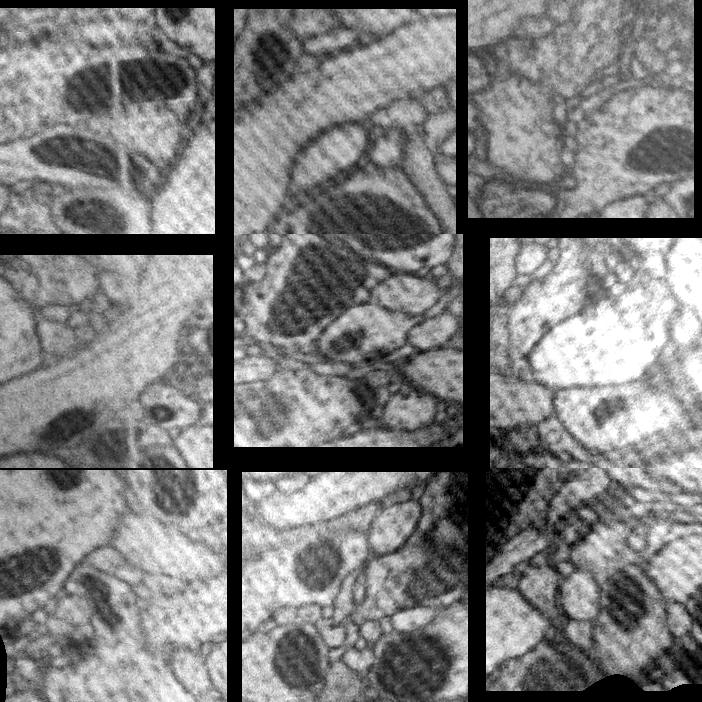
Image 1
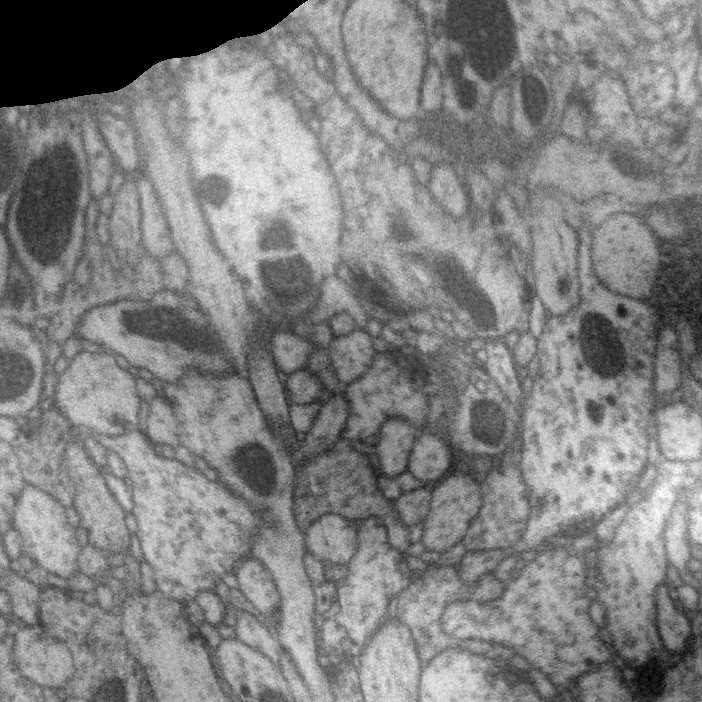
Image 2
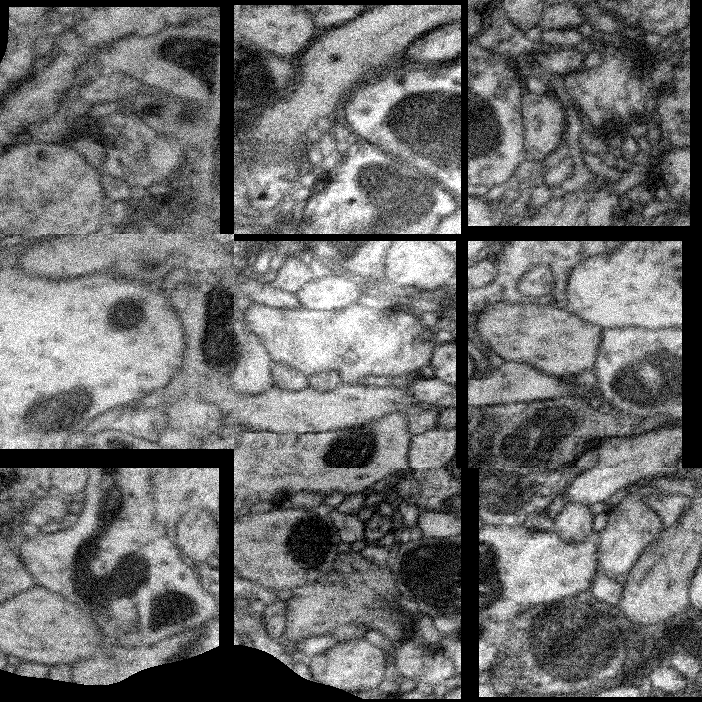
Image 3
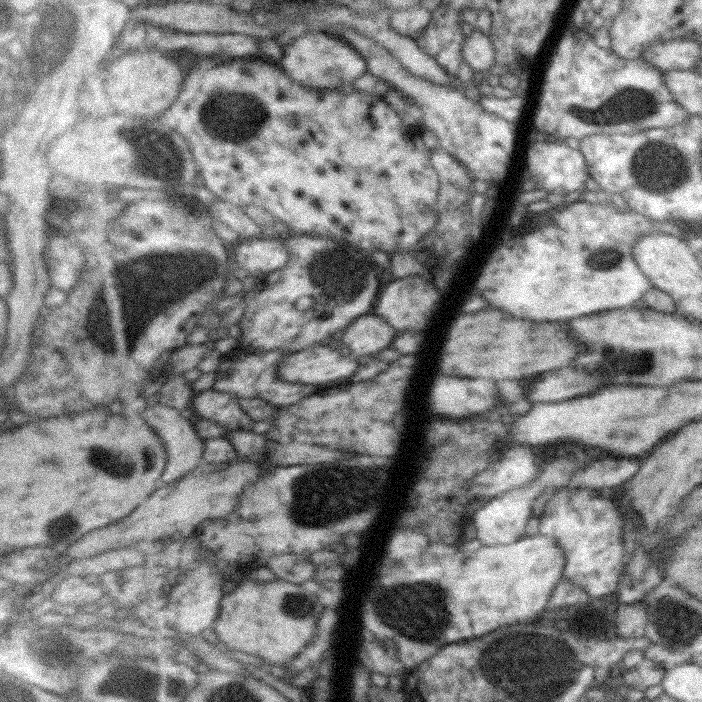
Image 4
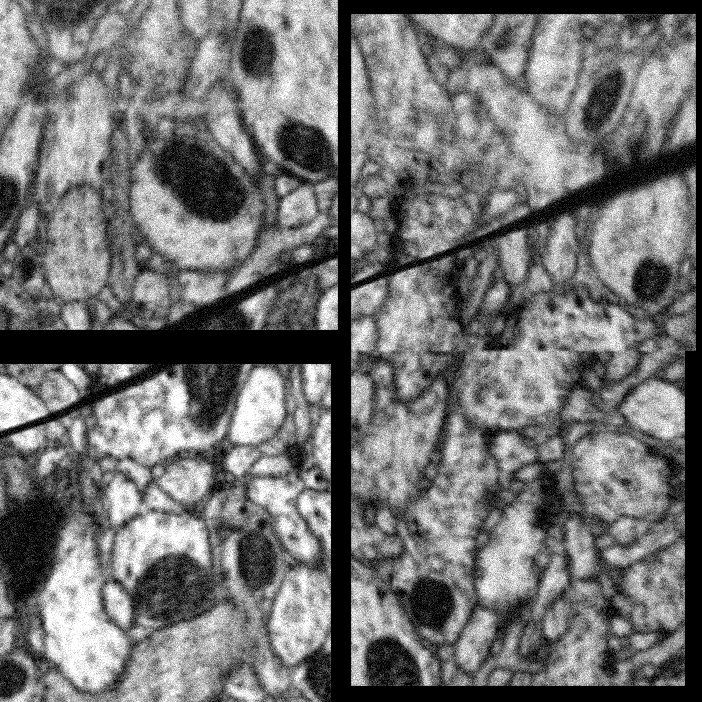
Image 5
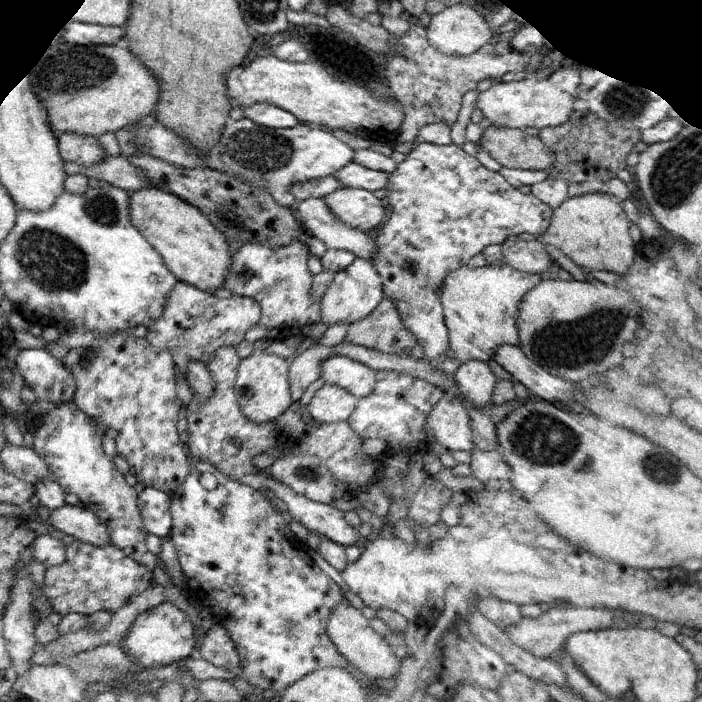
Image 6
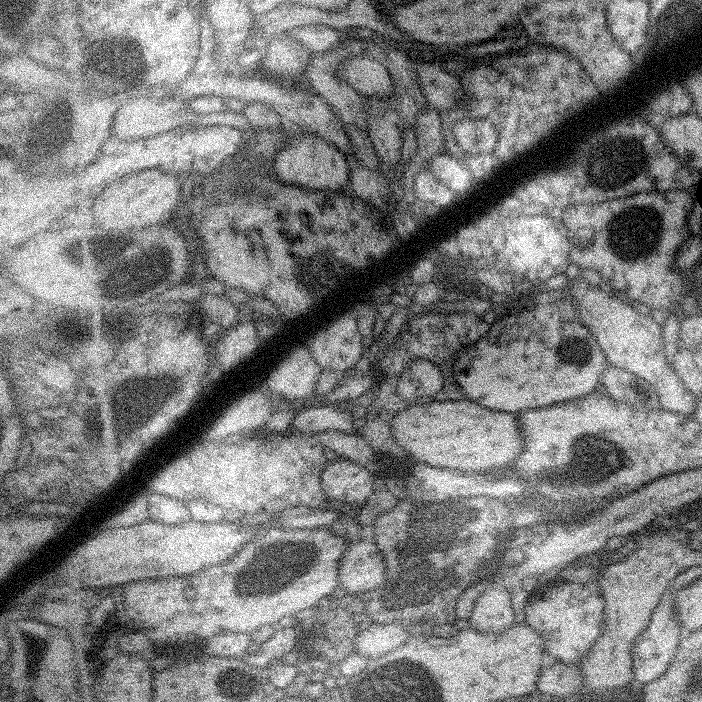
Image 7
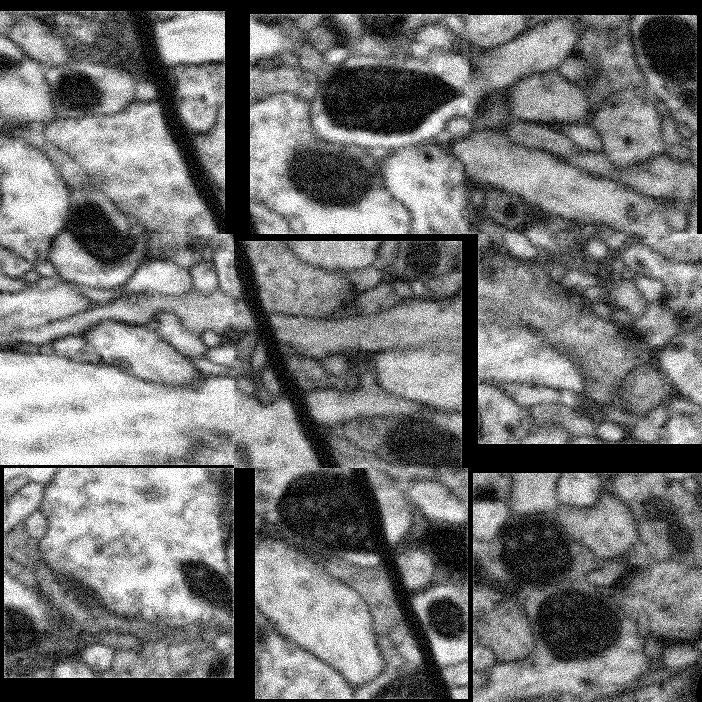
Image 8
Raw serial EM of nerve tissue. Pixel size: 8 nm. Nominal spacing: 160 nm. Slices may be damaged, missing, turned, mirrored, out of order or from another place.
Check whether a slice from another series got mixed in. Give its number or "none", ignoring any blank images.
8

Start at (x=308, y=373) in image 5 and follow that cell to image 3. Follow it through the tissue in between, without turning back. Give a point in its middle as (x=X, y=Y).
(x=327, y=292)

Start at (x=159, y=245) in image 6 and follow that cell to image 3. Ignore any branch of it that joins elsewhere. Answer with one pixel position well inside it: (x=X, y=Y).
(x=552, y=339)

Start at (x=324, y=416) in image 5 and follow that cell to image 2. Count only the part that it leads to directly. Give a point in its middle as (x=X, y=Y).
(x=455, y=505)

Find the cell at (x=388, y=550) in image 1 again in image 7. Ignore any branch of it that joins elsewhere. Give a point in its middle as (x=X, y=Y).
(x=364, y=570)

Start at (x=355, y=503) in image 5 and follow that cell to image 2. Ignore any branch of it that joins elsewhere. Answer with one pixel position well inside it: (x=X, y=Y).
(x=421, y=603)

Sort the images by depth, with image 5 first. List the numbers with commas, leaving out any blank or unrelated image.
5, 6, 2, 4, 7, 3, 1

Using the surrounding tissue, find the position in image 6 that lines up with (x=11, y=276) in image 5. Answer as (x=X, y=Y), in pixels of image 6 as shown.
(x=617, y=175)

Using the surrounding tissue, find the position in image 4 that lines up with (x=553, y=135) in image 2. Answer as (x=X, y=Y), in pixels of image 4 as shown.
(x=17, y=141)

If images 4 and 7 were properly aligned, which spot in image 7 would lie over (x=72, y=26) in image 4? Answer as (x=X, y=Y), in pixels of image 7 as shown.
(x=63, y=143)

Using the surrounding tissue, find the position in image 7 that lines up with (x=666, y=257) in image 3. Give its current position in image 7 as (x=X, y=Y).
(x=534, y=333)

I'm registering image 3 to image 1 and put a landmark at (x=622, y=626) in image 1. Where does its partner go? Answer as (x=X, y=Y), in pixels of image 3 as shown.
(x=641, y=602)

